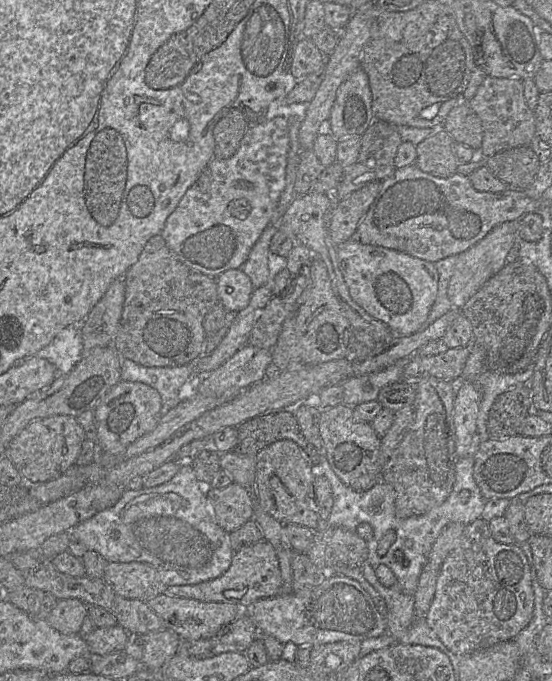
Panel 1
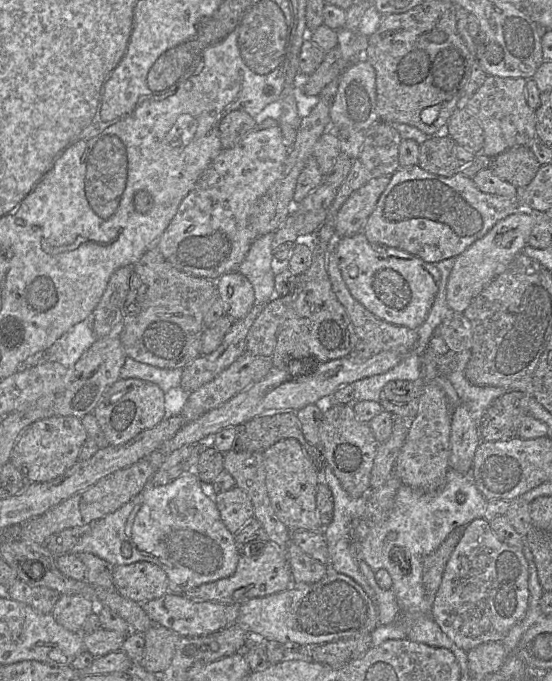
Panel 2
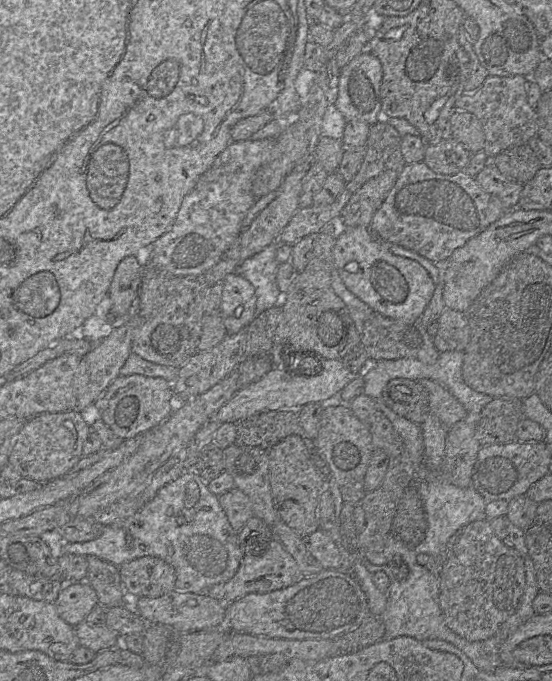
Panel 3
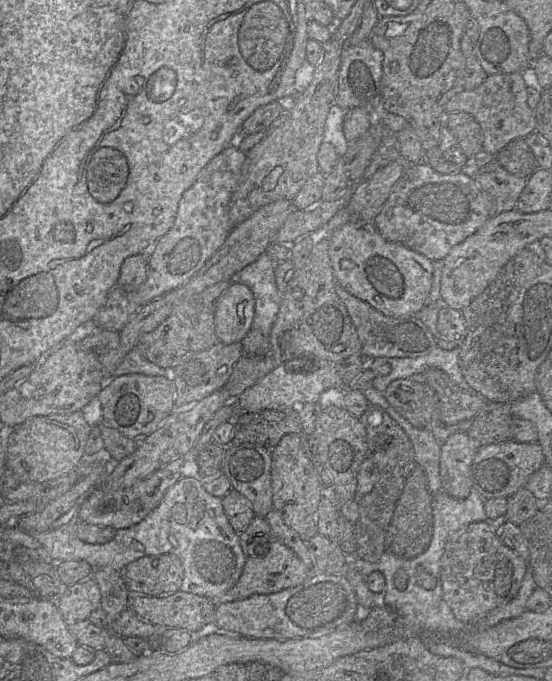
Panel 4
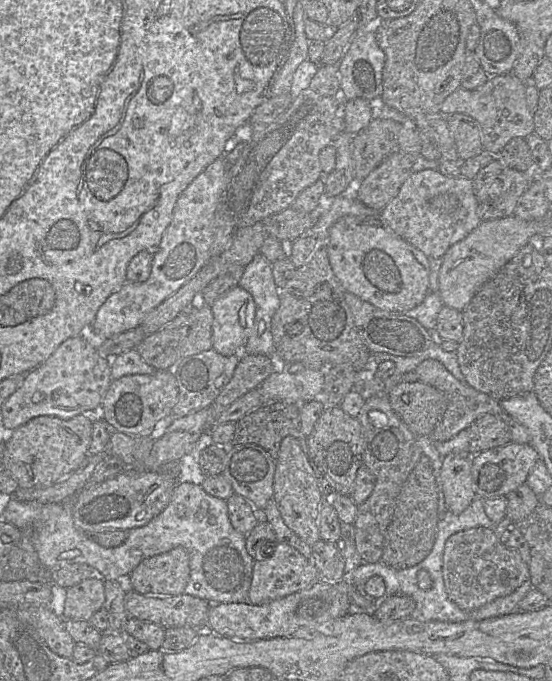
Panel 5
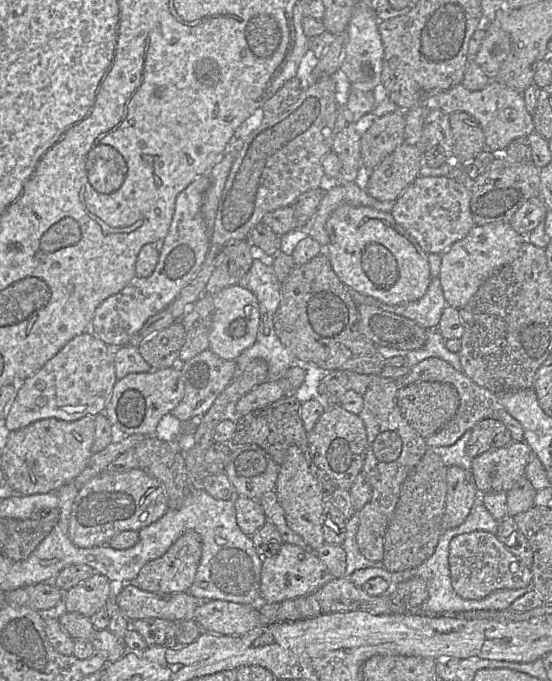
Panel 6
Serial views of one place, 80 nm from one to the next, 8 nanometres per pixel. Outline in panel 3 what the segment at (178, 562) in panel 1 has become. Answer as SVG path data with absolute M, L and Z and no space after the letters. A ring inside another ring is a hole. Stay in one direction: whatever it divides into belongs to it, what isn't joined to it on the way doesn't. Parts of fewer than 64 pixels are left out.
M186 470L176 480L163 486L156 496L134 516L125 519L121 524L101 527L98 538L81 543L55 542L54 540L52 542L57 545L57 558L63 554L91 555L118 567L145 556L160 558L175 570L175 591L205 594L211 586L226 582L236 574L243 557L237 534L221 508L219 496L209 490L207 482L194 470ZM179 516L184 516L186 519L182 525L178 524Z

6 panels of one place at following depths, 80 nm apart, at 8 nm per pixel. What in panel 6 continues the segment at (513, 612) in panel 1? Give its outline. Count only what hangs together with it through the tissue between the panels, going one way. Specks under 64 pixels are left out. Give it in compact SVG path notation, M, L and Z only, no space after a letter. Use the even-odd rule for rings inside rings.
M473 531L455 536L449 544L449 569L455 592L466 600L483 599L501 589L531 587L532 571L510 552L495 534Z

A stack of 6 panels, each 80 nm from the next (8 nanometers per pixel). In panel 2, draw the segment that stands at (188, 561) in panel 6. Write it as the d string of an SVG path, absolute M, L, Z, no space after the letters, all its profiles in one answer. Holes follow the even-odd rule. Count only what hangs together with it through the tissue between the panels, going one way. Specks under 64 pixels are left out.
M147 561L114 566L113 583L120 595L140 604L158 599L169 591L165 571Z

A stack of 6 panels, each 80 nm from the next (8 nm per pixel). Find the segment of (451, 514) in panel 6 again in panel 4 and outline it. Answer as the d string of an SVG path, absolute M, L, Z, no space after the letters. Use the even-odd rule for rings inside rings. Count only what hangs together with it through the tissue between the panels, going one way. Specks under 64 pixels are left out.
M467 432L452 434L441 443L440 479L442 490L456 499L466 498L473 489L473 459L478 447Z

